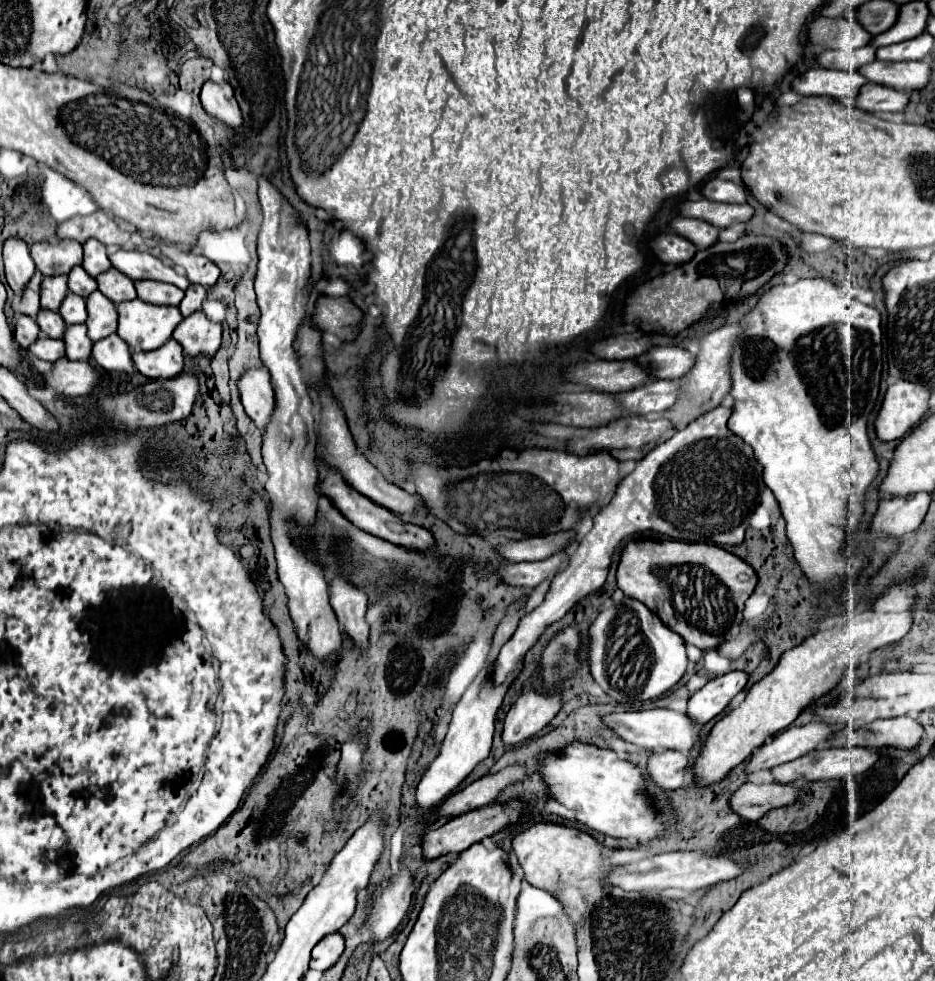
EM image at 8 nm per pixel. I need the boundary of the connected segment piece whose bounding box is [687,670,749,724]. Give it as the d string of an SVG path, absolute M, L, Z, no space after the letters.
M741 670L709 680L701 690L697 690L689 698L687 714L699 724L709 722L719 712L723 712L725 706L745 688L747 680L749 680L749 674Z

